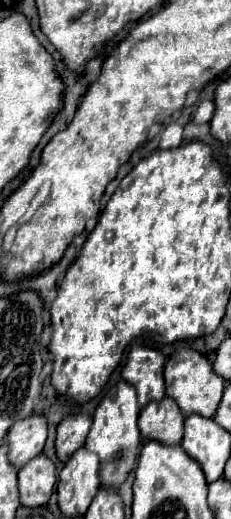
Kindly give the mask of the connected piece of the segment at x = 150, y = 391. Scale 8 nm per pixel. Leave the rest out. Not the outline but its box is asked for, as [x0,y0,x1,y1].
[122,344,166,406]

